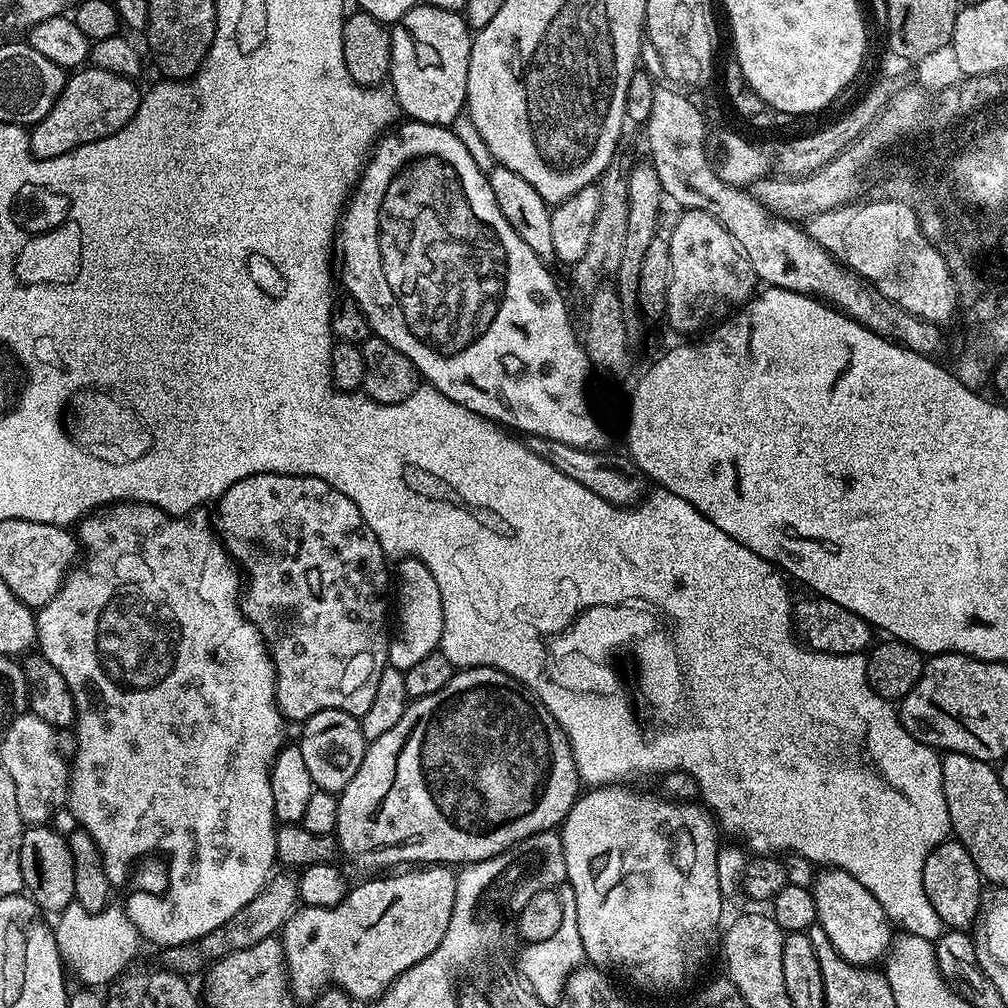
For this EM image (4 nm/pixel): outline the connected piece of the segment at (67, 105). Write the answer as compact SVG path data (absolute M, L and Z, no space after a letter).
M84 66L73 71L65 79L62 94L58 94L50 114L46 114L46 118L39 120L31 129L32 155L37 160L58 158L62 154L70 154L78 146L86 146L90 142L101 140L118 130L122 130L126 126L126 122L130 122L130 118L134 118L134 114L140 105L141 89L136 89L132 84L135 83L129 77L119 76L101 68Z

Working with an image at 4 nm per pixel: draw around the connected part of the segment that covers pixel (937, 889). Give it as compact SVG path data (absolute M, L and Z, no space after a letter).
M955 838L943 840L924 860L922 882L926 890L926 898L930 898L930 906L938 910L938 918L942 918L945 929L968 930L975 925L980 915L980 893L982 877L975 866L974 859Z

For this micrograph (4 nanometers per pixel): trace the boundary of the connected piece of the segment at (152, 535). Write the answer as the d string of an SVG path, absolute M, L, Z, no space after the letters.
M117 502L115 504L101 506L89 512L78 524L78 529L80 528L80 532L78 531L79 547L83 551L84 548L88 551L85 556L84 553L82 556L84 568L80 568L81 566L73 567L68 575L65 576L64 582L58 590L58 594L54 594L54 598L50 598L50 602L46 602L46 606L35 613L36 644L38 645L39 655L45 656L50 662L50 666L54 666L54 670L58 670L58 674L62 674L62 678L66 678L66 686L74 698L74 706L76 707L74 731L77 738L77 748L76 755L70 760L66 808L72 811L73 818L80 823L77 825L83 831L88 832L90 838L100 851L100 857L104 863L104 873L106 874L109 885L113 889L124 888L128 884L128 879L132 879L134 883L140 884L140 888L134 889L125 898L124 904L122 903L122 911L128 916L128 921L136 927L136 931L140 933L141 937L147 943L149 940L152 944L165 944L165 949L168 950L172 949L176 944L189 944L192 940L201 940L203 936L210 934L210 930L218 930L218 926L222 926L227 920L234 918L234 914L238 914L238 910L242 910L242 906L246 906L246 902L253 900L265 888L270 877L273 875L274 869L272 867L277 867L278 864L276 857L278 821L276 811L274 810L274 790L271 789L272 767L276 759L280 756L280 752L286 747L286 741L284 741L286 721L283 712L280 711L279 706L276 704L276 666L272 663L272 654L269 645L244 614L242 607L241 569L238 567L237 561L228 555L227 547L225 547L221 537L215 531L212 533L206 525L191 524L190 521L191 519L188 518L172 516L160 508L155 508L153 504L141 504L139 502Z

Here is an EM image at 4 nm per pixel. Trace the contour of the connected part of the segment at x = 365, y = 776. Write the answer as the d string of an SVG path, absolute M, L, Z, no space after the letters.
M461 668L453 671L450 682L429 696L421 696L409 703L407 710L398 718L392 729L382 738L371 741L365 747L362 766L358 774L350 778L344 791L338 796L338 822L334 833L339 849L349 852L364 864L380 868L383 864L406 864L402 866L463 866L473 860L494 858L515 849L531 835L555 829L563 825L568 811L576 805L582 792L582 781L576 769L575 756L568 736L558 726L554 714L534 695L525 684L519 684L498 668Z

